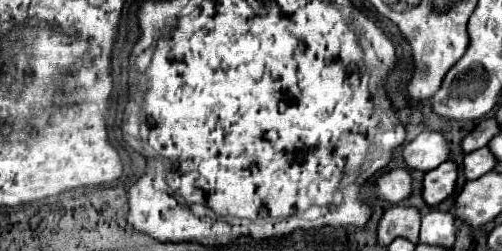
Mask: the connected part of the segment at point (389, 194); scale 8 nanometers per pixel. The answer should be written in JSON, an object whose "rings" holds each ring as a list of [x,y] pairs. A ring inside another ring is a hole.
{"rings":[[[395,168],[379,178],[377,188],[379,188],[383,200],[387,200],[391,204],[403,202],[413,194],[411,172],[407,168]]]}

